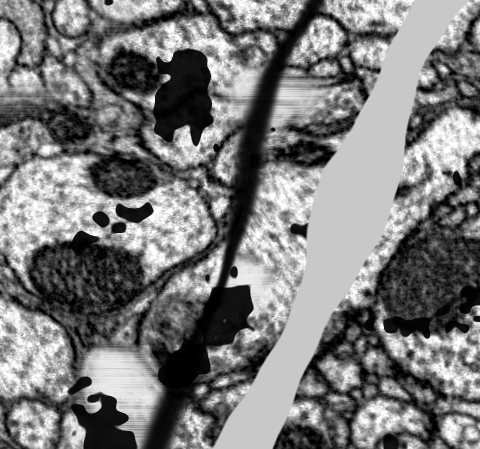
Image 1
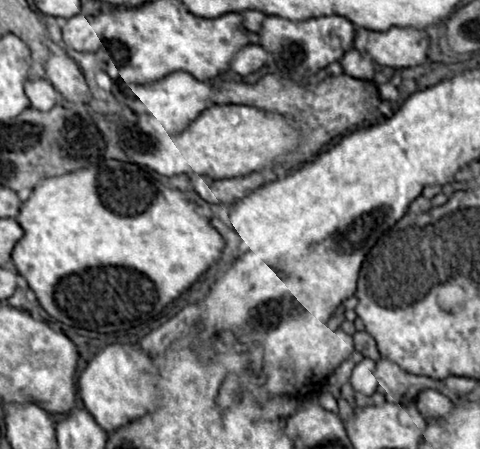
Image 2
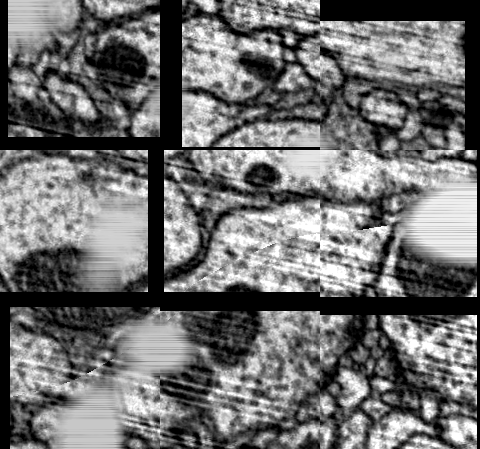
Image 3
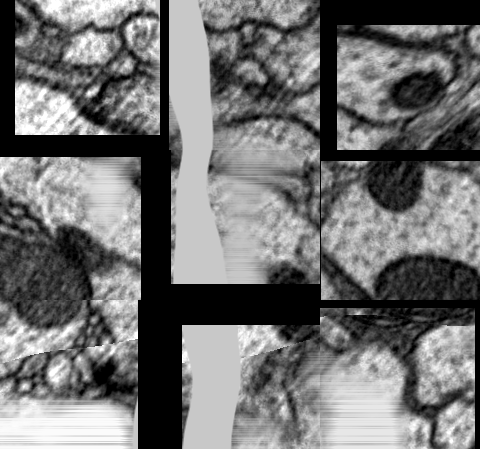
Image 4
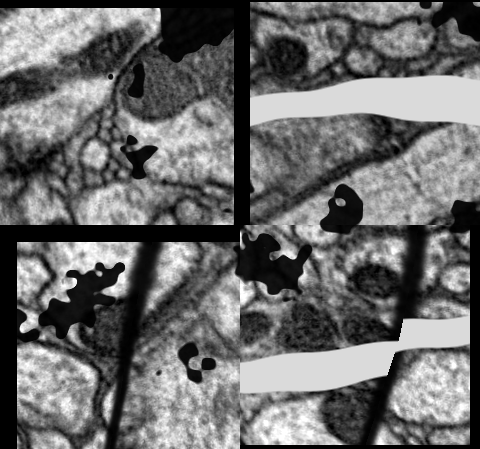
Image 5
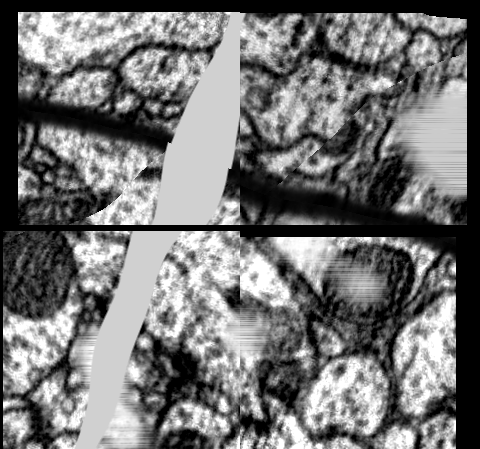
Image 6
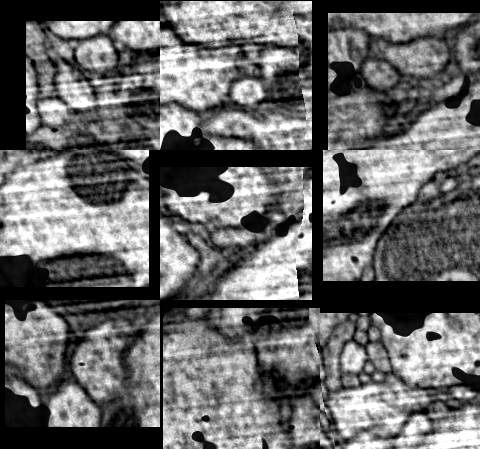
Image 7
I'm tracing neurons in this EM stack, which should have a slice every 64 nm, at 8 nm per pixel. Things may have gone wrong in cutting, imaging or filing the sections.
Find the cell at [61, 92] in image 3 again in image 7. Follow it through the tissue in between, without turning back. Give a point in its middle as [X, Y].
[71, 86]

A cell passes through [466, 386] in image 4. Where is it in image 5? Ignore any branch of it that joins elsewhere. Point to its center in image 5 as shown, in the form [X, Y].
[41, 385]

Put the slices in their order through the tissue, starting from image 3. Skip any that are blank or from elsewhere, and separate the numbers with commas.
3, 1, 6, 4, 2, 5, 7

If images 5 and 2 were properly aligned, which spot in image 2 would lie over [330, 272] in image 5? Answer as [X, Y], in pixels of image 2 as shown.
[94, 76]

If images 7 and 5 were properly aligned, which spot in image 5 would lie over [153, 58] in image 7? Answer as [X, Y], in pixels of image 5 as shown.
[378, 232]

